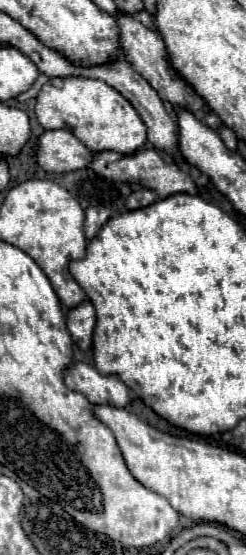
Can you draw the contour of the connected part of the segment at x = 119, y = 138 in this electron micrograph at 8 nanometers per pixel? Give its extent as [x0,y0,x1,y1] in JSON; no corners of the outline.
[36,78,146,154]

